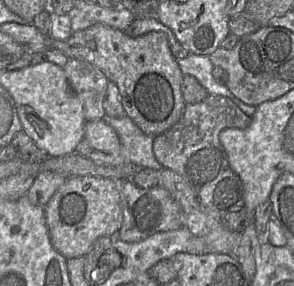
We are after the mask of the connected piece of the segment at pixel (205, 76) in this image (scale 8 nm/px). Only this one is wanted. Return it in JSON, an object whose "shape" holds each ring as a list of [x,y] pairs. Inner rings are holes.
{"shape":[[[189,54],[186,58],[177,59],[179,68],[183,75],[191,75],[208,91],[209,95],[220,95],[232,100],[245,115],[252,117],[256,111],[256,107],[245,104],[235,97],[226,85],[216,82],[212,76],[214,65],[208,55],[198,56]]]}

